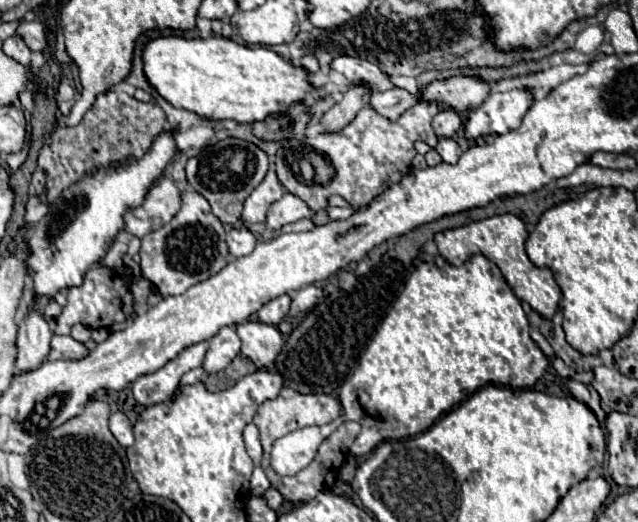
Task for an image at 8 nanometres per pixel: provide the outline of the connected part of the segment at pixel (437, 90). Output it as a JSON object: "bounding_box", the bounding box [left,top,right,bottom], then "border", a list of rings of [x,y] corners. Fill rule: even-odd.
{"bounding_box":[420,77,490,113],"border":[[[452,77],[446,81],[434,81],[420,93],[420,101],[442,103],[458,113],[472,111],[490,93],[490,85],[474,77]]]}

